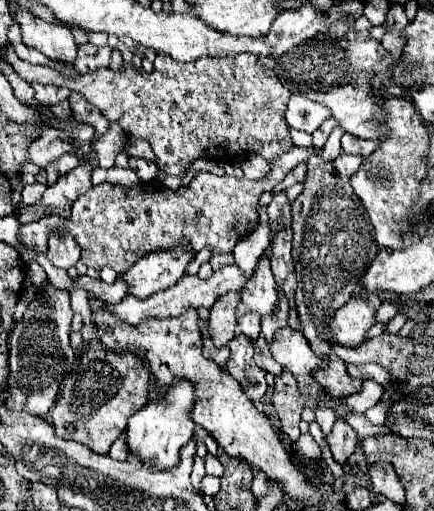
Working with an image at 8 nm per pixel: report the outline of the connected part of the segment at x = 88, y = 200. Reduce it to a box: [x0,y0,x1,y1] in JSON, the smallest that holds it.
[19,148,313,274]

